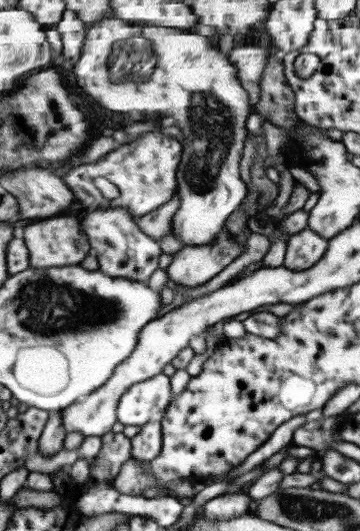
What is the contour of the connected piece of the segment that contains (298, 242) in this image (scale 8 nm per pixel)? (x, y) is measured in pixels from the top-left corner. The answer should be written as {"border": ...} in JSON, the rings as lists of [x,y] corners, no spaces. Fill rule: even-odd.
{"border":[[[305,227],[289,237],[283,265],[298,272],[311,269],[327,253],[327,247],[327,238]]]}

